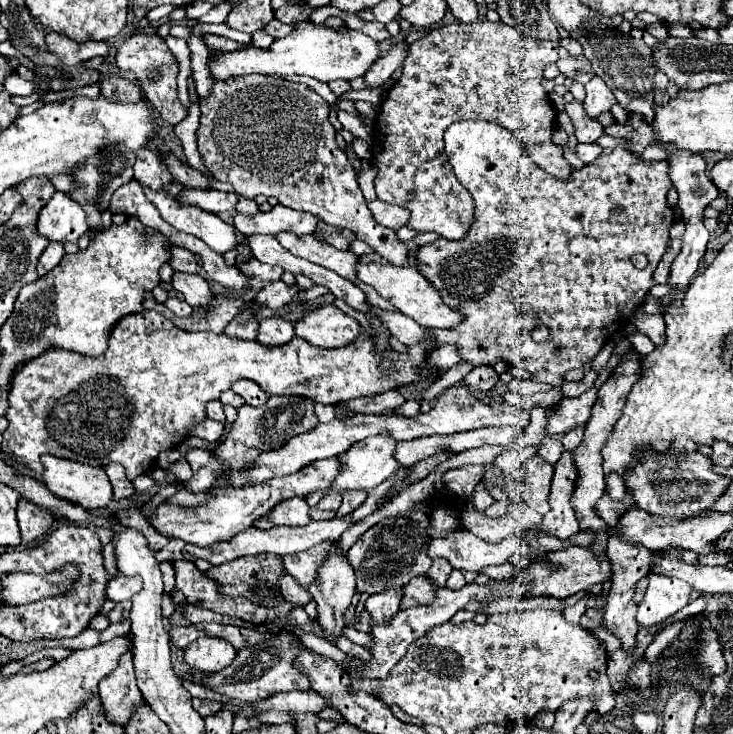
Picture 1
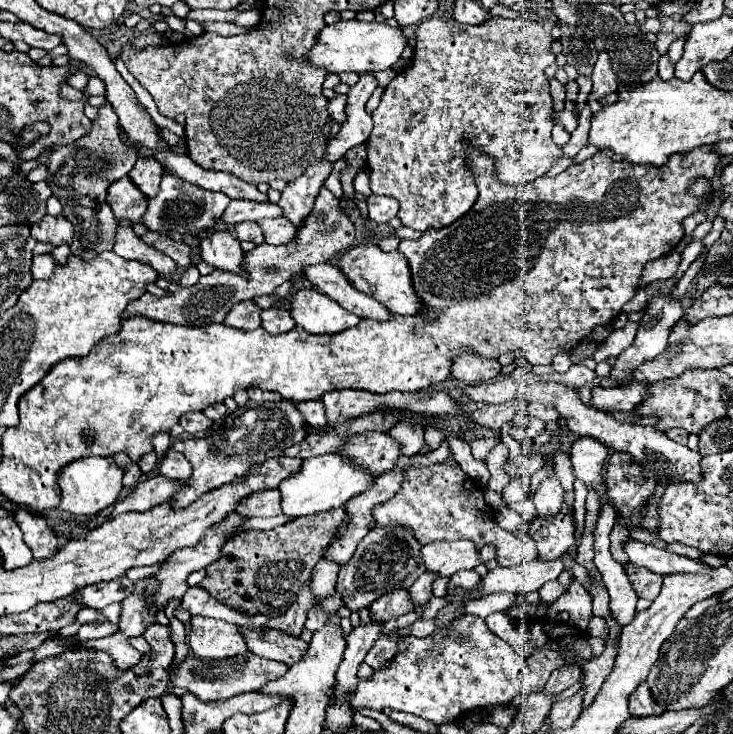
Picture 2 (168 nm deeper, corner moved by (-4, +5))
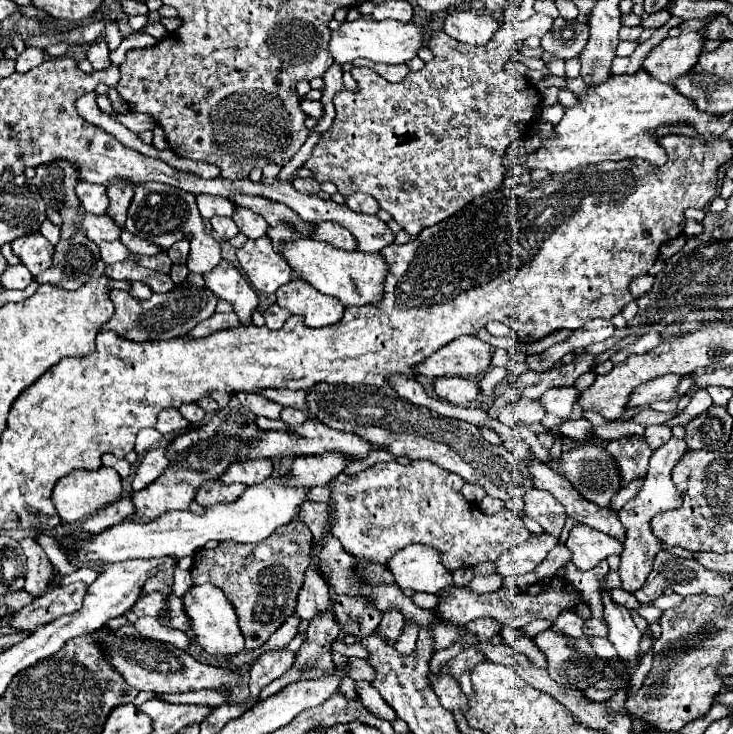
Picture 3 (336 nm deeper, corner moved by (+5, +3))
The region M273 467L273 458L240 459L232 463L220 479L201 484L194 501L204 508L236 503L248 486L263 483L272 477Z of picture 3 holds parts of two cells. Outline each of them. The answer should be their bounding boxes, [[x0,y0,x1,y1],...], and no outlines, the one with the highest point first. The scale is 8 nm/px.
[[220,458,273,485],[194,479,248,508]]

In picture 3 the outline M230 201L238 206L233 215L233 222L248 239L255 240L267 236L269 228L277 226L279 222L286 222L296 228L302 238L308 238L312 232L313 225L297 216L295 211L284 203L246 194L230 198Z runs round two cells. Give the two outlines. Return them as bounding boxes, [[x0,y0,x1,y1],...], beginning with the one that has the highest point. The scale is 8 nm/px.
[[230,194,313,238],[233,207,270,240]]

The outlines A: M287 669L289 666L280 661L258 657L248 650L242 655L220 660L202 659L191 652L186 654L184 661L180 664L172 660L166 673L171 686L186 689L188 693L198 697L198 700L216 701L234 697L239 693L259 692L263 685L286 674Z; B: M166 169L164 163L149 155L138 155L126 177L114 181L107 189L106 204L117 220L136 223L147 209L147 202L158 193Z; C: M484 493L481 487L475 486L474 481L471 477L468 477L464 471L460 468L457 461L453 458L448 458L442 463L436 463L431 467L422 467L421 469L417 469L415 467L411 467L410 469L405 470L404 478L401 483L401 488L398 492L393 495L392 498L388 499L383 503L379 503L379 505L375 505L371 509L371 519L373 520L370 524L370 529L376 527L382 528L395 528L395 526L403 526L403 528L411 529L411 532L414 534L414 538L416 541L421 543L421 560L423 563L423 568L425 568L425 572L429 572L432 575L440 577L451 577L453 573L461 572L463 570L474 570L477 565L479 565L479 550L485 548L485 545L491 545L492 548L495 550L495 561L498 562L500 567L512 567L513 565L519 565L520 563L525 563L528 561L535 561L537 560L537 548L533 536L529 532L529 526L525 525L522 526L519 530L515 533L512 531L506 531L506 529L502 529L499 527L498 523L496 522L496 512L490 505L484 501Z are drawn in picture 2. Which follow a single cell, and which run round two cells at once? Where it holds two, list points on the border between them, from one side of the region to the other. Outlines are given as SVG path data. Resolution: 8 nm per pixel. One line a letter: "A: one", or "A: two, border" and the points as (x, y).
A: one
B: two, border (126, 176), (137, 188), (148, 200)
C: two, border (421, 544), (438, 539), (464, 538), (479, 549)

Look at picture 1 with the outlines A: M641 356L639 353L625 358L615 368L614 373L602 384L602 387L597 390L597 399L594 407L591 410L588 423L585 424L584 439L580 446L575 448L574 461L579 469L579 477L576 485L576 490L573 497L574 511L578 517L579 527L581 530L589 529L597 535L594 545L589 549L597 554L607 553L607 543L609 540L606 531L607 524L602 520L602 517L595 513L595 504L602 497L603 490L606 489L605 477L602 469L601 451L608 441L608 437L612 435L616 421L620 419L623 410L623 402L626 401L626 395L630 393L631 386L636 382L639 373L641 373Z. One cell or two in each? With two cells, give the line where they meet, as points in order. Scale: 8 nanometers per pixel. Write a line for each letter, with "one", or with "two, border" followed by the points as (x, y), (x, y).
A: one

